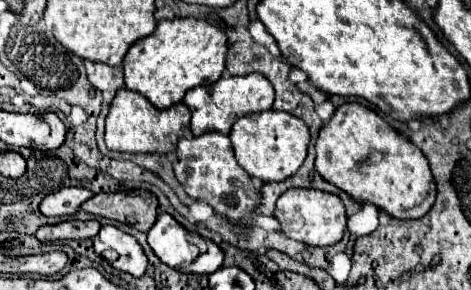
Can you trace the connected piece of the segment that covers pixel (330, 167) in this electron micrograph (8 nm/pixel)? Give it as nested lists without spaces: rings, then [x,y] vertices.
[[[345,103],[335,111],[331,121],[319,131],[315,151],[317,151],[315,157],[317,173],[325,181],[345,191],[357,203],[373,203],[377,209],[389,213],[395,219],[421,219],[433,207],[437,187],[421,149],[415,147],[403,135],[399,135],[393,127],[389,127],[389,123],[385,123],[377,113],[359,103]]]

